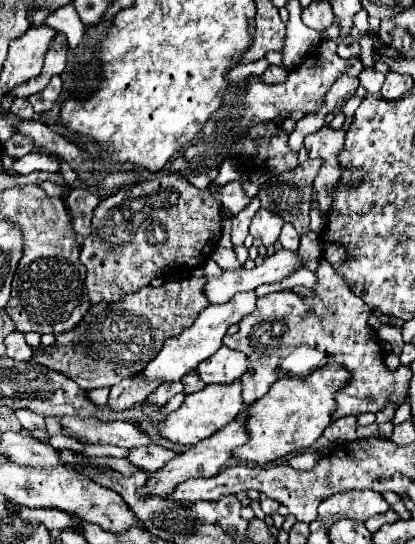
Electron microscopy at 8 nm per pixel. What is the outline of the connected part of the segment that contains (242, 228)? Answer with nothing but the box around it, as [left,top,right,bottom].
[232,196,262,246]

